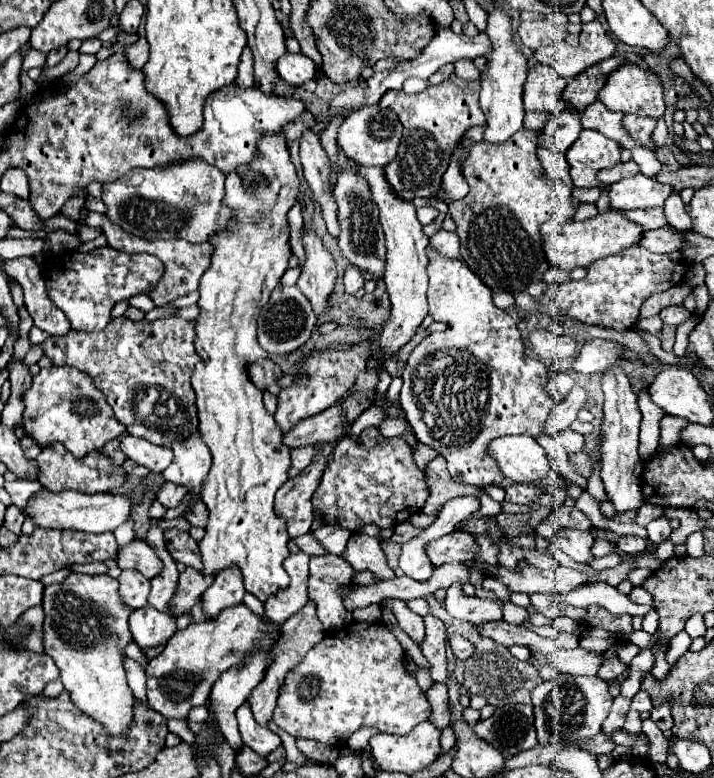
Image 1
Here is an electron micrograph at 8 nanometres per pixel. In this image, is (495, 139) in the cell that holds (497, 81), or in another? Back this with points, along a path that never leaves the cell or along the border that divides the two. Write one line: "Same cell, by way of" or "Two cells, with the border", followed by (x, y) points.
Same cell, by way of (500, 109)

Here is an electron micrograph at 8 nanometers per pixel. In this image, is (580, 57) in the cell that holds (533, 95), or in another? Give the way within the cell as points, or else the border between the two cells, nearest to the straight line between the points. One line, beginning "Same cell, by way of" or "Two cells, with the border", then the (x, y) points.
Two cells, with the border (539, 63), (544, 63), (545, 65), (553, 67), (562, 77), (565, 77), (568, 81)

